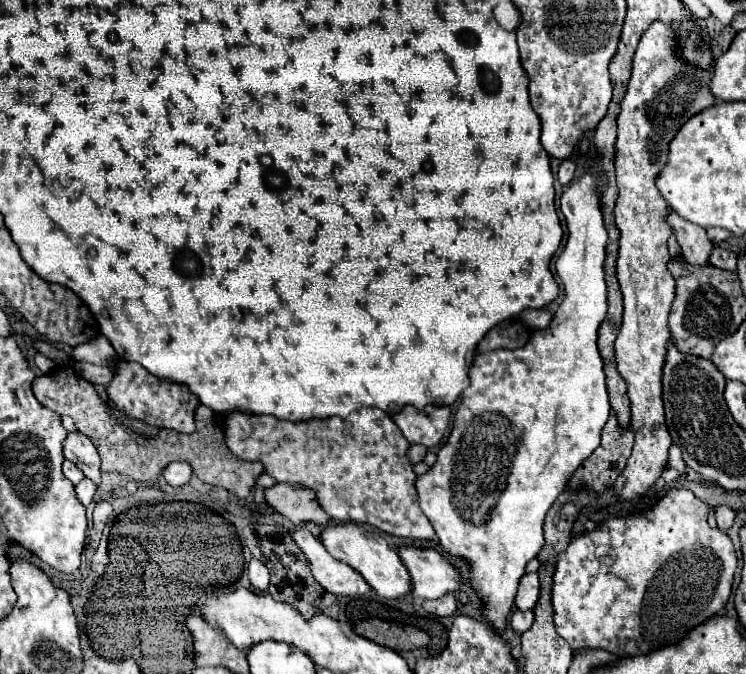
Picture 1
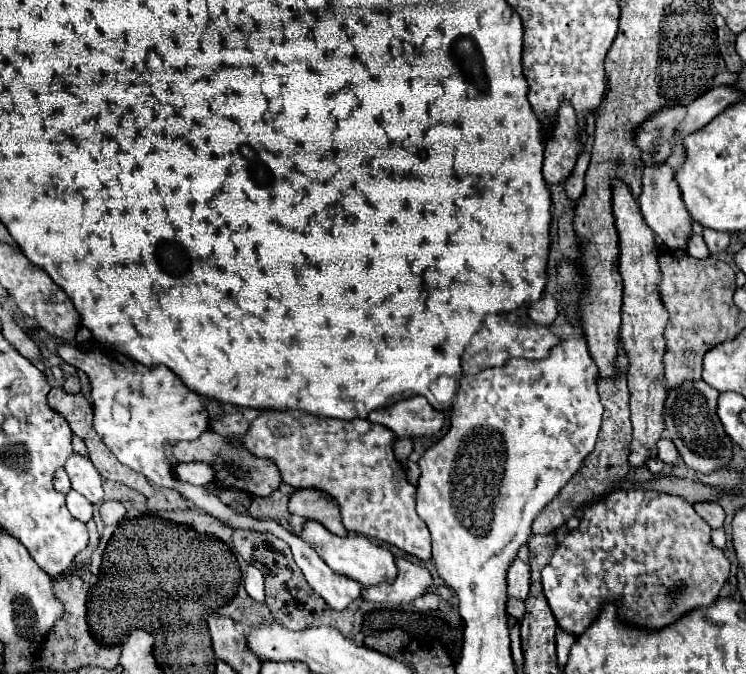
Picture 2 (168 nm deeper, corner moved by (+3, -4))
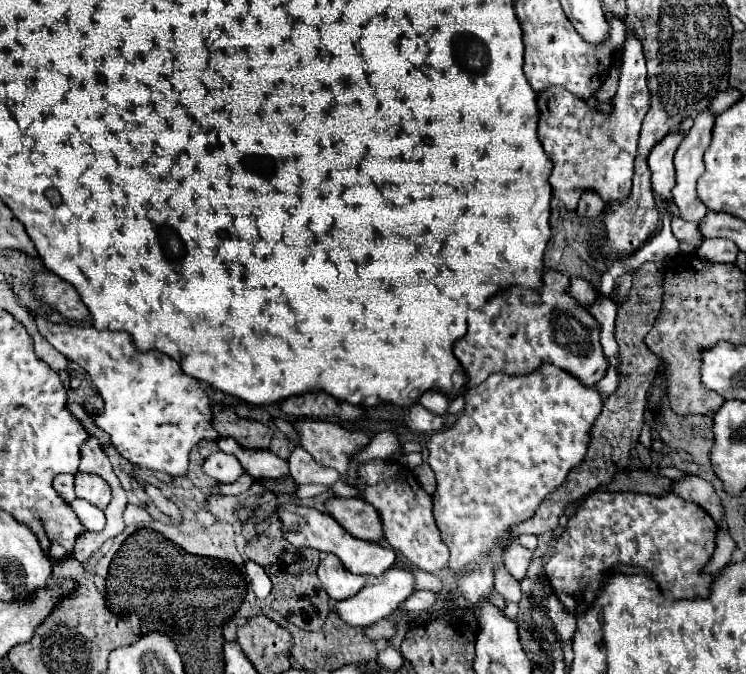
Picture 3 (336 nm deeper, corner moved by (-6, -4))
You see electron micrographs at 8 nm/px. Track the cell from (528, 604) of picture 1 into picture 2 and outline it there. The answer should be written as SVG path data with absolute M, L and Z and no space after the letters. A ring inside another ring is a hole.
M515 558L507 572L507 594L515 598L527 598L529 594L529 564Z

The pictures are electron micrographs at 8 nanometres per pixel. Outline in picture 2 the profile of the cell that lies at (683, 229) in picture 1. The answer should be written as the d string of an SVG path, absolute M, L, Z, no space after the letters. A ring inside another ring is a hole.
M659 164L643 170L643 192L639 196L639 208L647 226L651 226L651 230L671 250L685 250L685 240L691 234L691 216L681 200L681 190L673 178L673 170L669 170L667 164Z

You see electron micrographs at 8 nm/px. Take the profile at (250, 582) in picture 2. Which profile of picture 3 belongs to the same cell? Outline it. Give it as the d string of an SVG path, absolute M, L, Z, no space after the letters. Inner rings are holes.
M246 562L246 576L248 576L248 580L250 580L250 584L252 584L252 590L254 590L254 594L260 598L260 600L264 600L268 594L270 594L270 578L268 578L268 574L266 574L266 570L262 568L262 566L258 566L258 564L254 564L254 562Z

